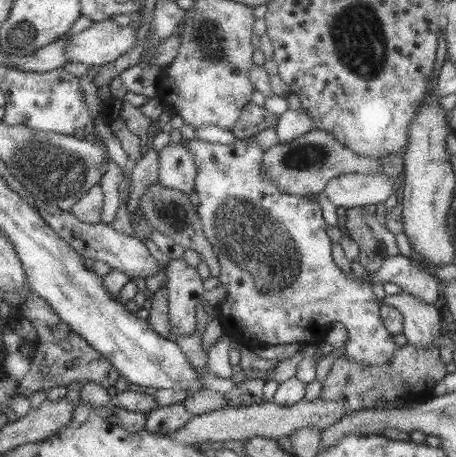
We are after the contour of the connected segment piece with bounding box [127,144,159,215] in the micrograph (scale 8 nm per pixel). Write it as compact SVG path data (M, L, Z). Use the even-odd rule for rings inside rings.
M150 144L148 153L136 161L130 176L129 198L127 202L128 214L133 214L139 208L140 198L150 186L158 185L158 155Z

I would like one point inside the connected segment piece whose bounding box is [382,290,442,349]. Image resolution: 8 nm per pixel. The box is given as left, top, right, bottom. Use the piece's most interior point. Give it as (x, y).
(421, 322)

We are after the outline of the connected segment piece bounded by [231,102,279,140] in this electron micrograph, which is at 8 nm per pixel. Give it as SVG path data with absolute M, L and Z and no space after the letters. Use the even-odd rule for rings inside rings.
M250 102L242 109L241 116L231 132L237 140L250 139L263 130L276 129L278 118L278 115L272 115L266 108Z

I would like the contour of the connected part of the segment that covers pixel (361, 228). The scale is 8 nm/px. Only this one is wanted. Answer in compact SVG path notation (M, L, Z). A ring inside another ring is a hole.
M362 207L346 212L346 230L359 248L357 261L365 268L366 275L375 273L386 257L399 254L395 234L380 224L375 215Z

